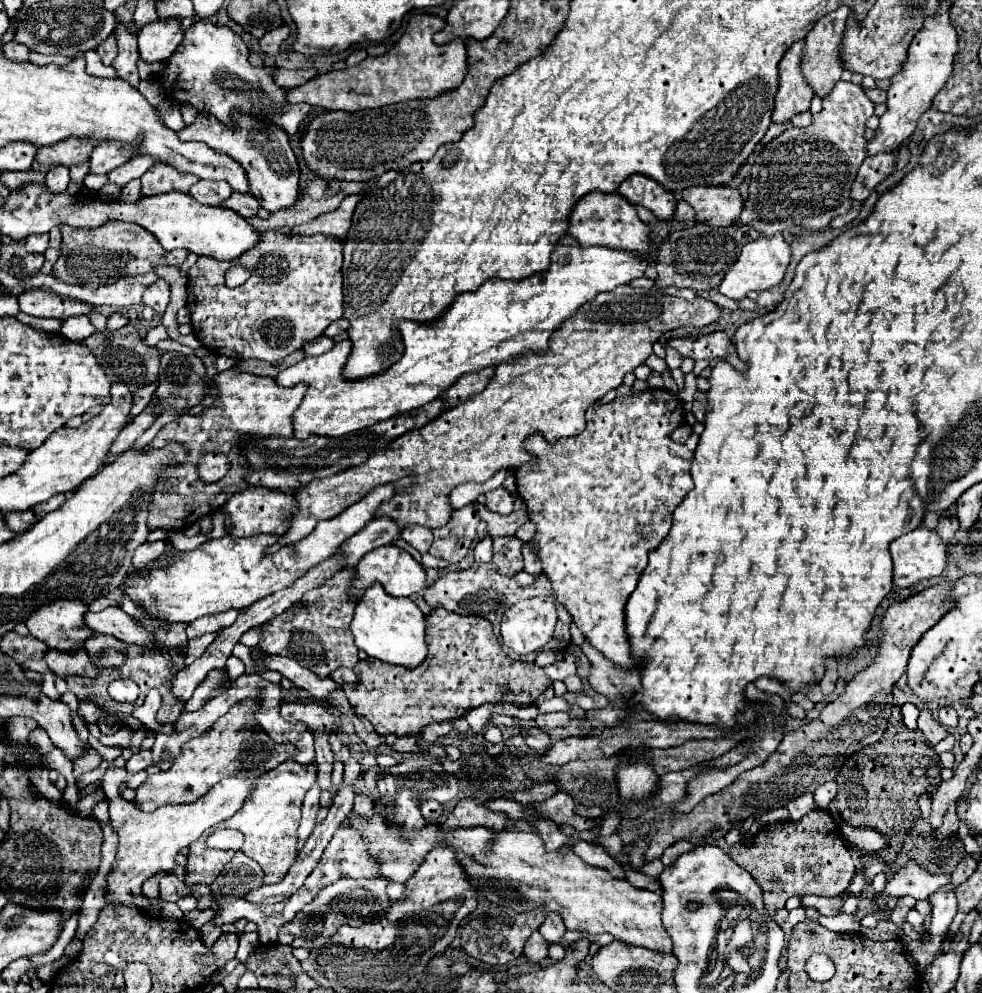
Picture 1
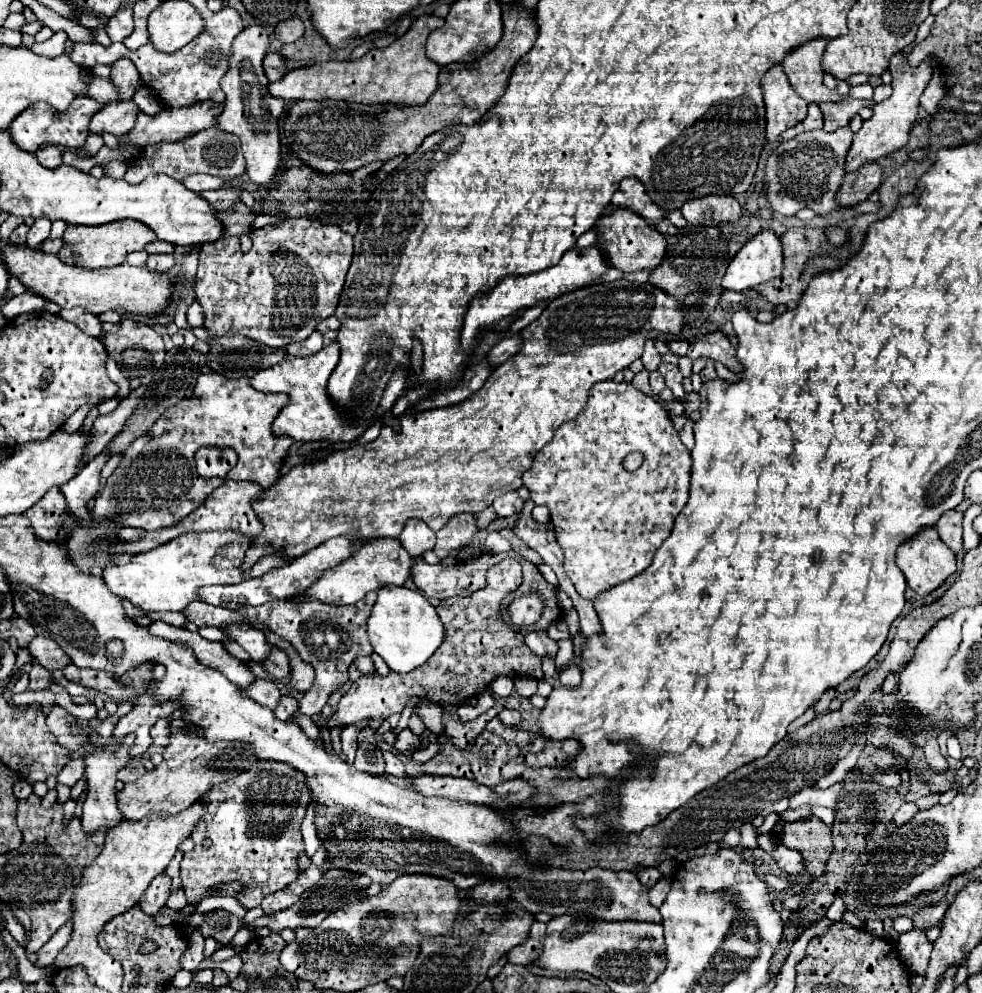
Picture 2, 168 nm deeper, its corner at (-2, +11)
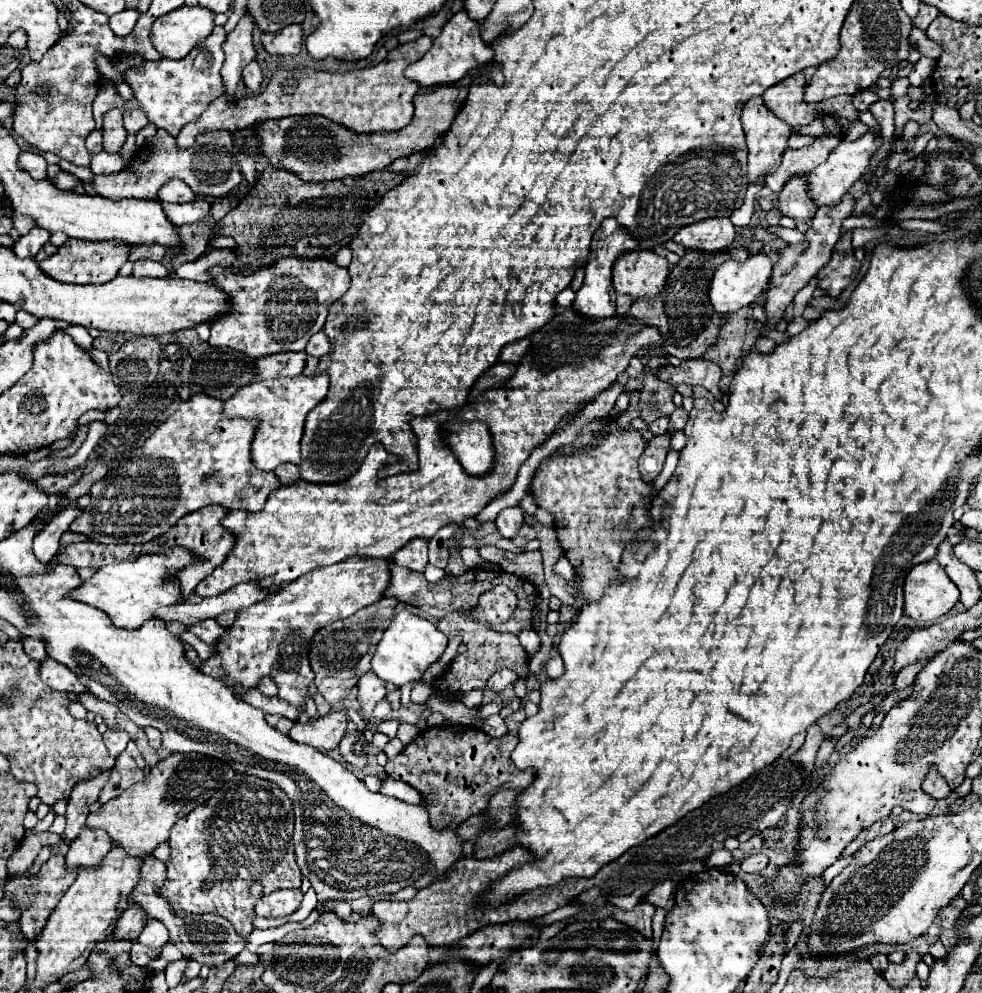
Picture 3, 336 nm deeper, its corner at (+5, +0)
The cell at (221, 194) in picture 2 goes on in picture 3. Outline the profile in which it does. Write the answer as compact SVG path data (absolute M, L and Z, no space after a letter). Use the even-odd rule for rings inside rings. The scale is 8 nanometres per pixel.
M195 200L187 204L167 204L167 202L161 202L161 204L167 220L171 220L171 224L175 226L193 224L211 212L211 204L207 200Z

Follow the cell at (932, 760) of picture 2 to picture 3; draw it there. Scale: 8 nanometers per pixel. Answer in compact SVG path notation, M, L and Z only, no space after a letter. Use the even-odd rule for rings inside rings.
M935 770L929 772L929 776L923 780L921 788L923 788L923 792L927 792L927 794L929 794L931 798L935 798L935 800L947 798L947 796L951 794L951 788L947 786L945 780L941 780L941 776L939 776Z

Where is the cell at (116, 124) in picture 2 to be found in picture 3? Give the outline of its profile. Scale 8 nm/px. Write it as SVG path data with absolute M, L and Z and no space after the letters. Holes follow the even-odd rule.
M139 108L137 110L125 110L123 120L125 120L125 128L129 134L137 134L141 128L145 128L149 124L145 112Z

